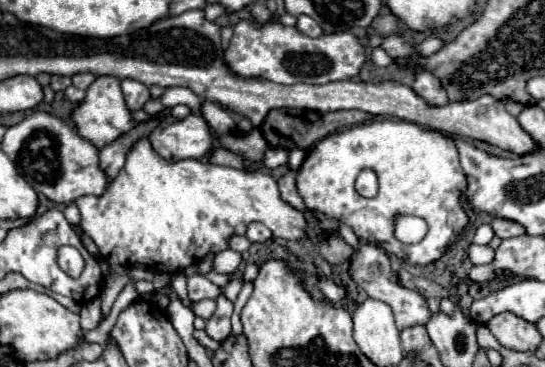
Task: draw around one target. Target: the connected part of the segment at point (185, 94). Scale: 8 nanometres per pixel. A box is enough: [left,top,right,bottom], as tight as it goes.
[159,88,201,114]

